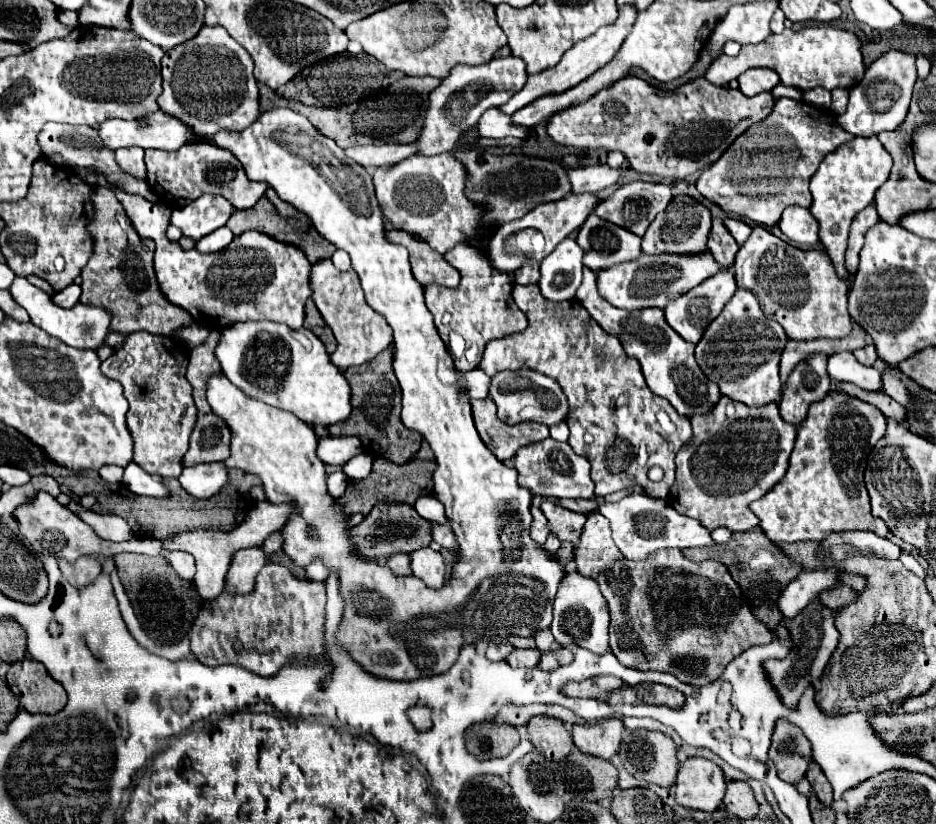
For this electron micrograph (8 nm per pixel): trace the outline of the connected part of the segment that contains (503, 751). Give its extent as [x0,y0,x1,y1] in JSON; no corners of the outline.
[466,723,518,759]

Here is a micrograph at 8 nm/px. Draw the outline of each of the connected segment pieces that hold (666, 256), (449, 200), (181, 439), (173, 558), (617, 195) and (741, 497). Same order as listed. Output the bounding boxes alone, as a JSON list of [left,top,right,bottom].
[[598,249,720,309],[372,153,494,253],[102,331,196,477],[168,551,194,581],[594,181,672,237],[668,395,796,531]]

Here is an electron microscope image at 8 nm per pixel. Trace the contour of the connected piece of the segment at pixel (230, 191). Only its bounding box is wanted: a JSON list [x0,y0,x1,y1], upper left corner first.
[146,143,266,209]

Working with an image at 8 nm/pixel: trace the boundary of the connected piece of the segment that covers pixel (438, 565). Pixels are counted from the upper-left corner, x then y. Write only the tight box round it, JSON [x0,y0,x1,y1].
[410,547,446,589]

